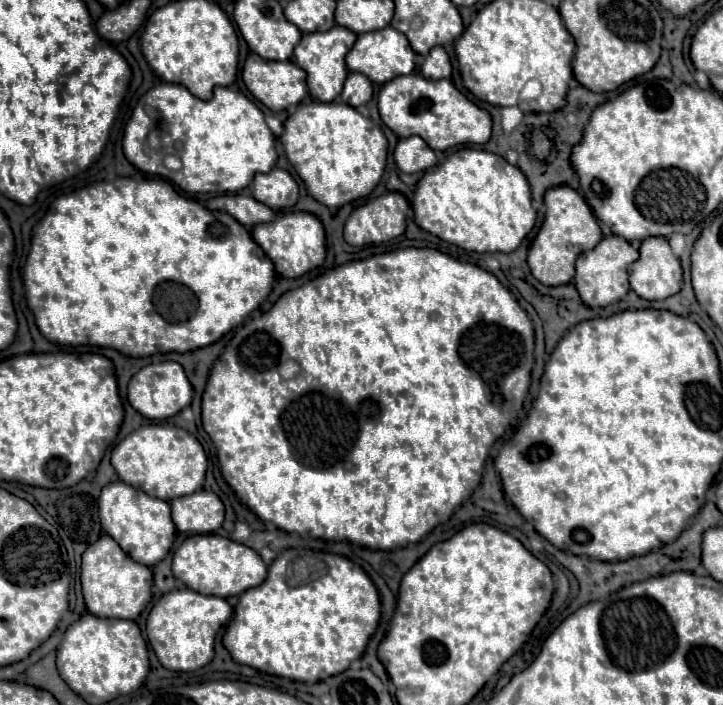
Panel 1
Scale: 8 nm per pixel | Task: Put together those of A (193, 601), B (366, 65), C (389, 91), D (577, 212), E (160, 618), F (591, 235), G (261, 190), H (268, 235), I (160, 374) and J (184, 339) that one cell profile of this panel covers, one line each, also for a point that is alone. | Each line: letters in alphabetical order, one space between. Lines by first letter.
A E
B
C
D F
G
H
I
J

